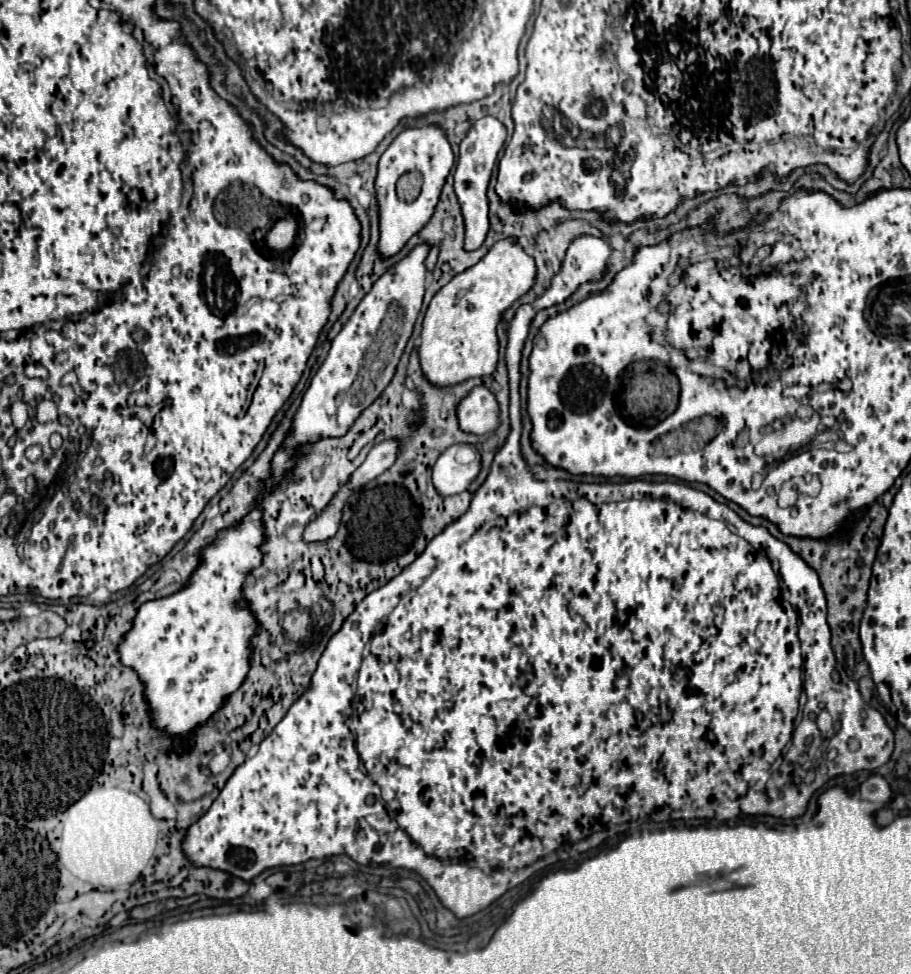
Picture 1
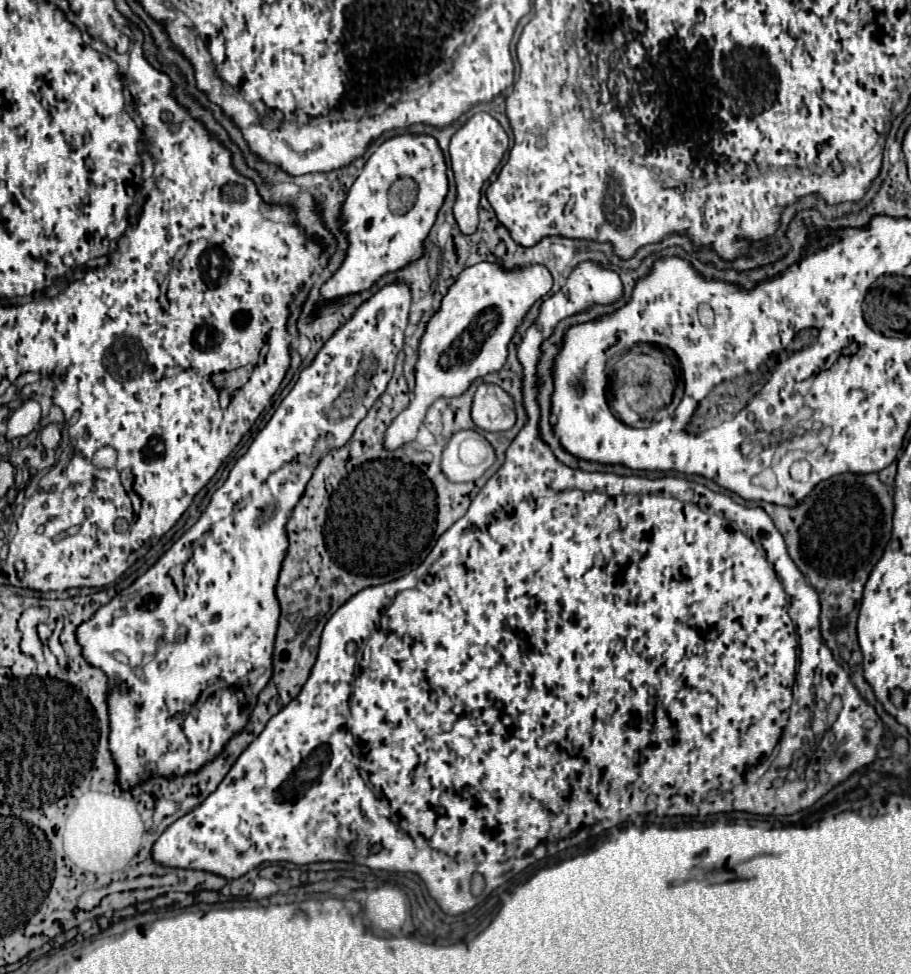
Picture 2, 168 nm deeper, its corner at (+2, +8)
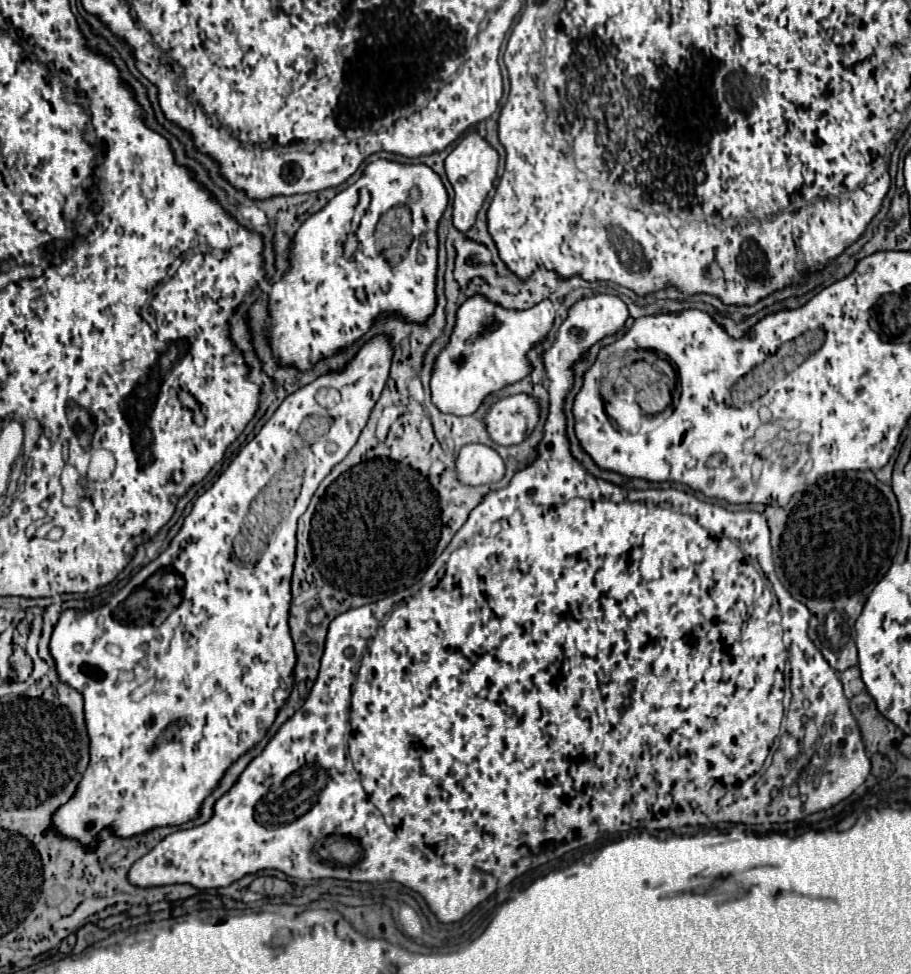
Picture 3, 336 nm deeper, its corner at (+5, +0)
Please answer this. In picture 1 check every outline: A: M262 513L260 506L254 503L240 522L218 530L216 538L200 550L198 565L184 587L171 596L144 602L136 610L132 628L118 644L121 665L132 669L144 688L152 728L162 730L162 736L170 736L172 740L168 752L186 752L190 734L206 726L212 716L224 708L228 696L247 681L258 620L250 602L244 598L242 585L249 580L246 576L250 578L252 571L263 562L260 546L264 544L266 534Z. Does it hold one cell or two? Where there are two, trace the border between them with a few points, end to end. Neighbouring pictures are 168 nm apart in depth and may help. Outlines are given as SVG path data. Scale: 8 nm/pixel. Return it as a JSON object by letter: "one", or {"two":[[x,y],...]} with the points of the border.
{"A":"one"}

